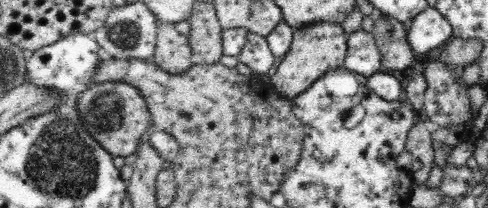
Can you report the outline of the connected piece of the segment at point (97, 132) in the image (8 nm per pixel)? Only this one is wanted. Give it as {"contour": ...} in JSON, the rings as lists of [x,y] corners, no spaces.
{"contour":[[[98,83],[84,90],[76,99],[76,111],[83,128],[110,155],[125,158],[132,155],[151,121],[145,98],[127,83]]]}

